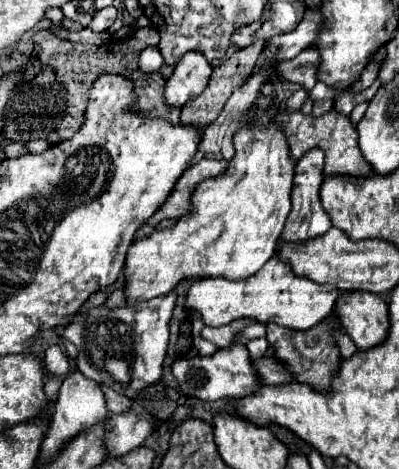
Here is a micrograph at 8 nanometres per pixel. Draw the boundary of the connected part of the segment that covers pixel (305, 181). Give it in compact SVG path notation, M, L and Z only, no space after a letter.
M309 150L307 154L303 154L297 162L295 168L295 186L291 192L291 216L287 218L287 226L281 234L283 240L289 242L303 242L315 236L325 234L331 228L331 220L329 214L323 210L321 200L319 200L319 188L323 182L323 164L325 164L325 152L323 150Z

